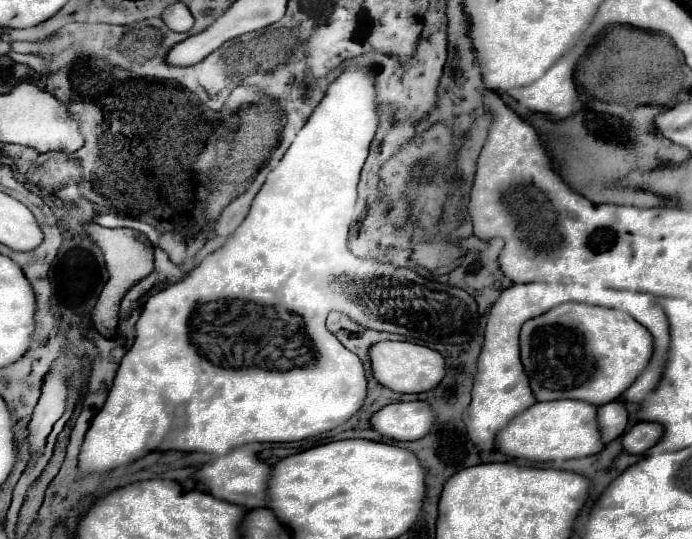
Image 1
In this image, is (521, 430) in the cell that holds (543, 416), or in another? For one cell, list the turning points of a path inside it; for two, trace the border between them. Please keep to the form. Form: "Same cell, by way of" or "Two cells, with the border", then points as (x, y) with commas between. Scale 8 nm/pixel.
Same cell, by way of (533, 429)

